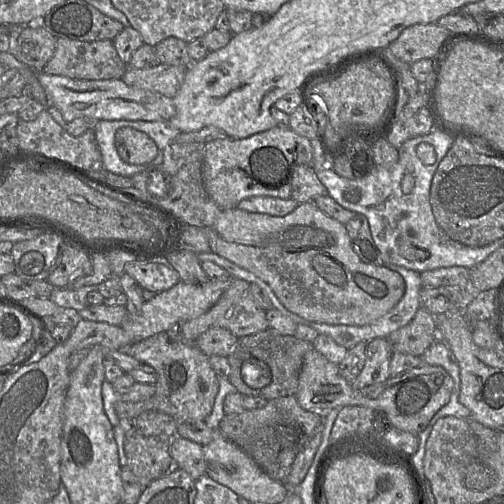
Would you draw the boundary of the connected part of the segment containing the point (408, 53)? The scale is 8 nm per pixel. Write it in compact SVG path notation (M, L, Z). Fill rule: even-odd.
M438 23L415 24L405 28L387 50L408 64L430 59L449 31Z

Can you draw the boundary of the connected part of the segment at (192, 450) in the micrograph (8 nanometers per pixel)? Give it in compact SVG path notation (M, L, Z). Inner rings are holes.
M182 437L172 438L169 452L177 466L194 480L206 474L202 445Z

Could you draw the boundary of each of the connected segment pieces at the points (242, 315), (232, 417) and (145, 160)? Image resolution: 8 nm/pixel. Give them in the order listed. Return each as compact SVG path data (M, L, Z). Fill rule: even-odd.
M233 279L231 285L220 296L219 300L203 315L180 322L180 332L183 338L195 343L197 338L212 327L222 327L231 331L236 337L248 336L269 328L266 311L253 298L250 283L241 279Z
M285 396L269 400L263 408L225 415L218 430L246 452L270 478L285 484L295 458L320 424L319 414L303 409L295 396Z
M130 127L117 130L115 146L120 158L132 165L148 164L158 154L158 147L153 139L146 133Z

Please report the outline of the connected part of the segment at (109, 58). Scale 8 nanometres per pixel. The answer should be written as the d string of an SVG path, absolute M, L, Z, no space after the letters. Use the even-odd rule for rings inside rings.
M60 37L57 38L55 52L43 71L78 80L107 80L121 79L128 66L118 56L112 40L86 42Z

